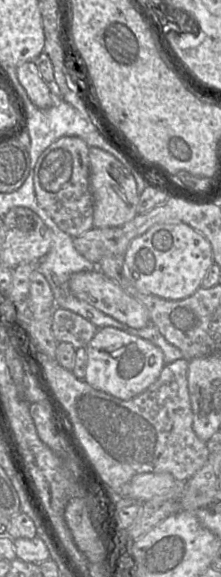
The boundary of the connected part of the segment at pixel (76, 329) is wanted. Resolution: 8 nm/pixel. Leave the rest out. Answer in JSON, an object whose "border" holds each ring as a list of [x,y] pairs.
{"border":[[[56,308],[52,315],[52,333],[59,342],[85,348],[97,332],[97,327],[80,315],[63,308]]]}

